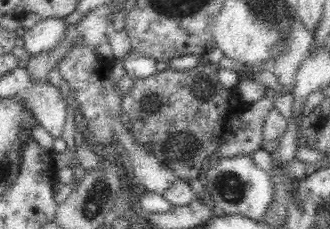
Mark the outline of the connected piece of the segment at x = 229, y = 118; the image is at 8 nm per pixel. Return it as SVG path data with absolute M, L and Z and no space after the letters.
M213 63L202 64L184 71L167 67L156 71L152 77L133 79L133 86L122 98L122 111L133 124L129 129L137 144L147 144L150 151L168 166L176 178L187 180L199 177L205 158L211 156L243 126L241 114L248 104L241 98L237 85L225 88L217 77L218 67Z

